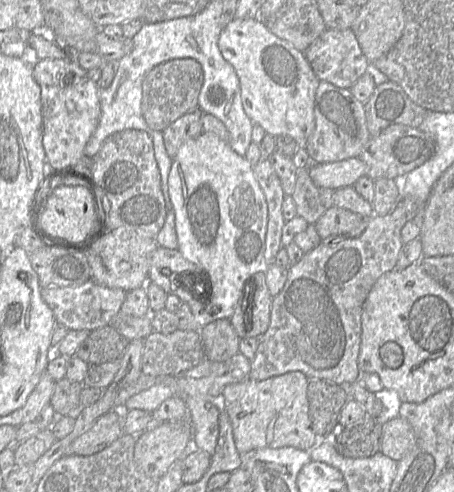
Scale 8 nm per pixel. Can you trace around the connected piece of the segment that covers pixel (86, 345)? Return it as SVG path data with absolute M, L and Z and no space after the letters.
M111 325L90 331L78 347L75 356L88 365L99 365L121 360L130 341Z

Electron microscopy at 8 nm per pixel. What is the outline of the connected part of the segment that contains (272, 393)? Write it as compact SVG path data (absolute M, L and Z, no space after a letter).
M292 371L262 381L245 379L227 385L221 395L221 406L229 416L235 446L243 457L255 450L293 447L310 451L319 442L310 426L307 387L309 379Z

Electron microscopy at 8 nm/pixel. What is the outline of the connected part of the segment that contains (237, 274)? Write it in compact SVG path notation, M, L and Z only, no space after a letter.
M203 132L201 133L201 135L199 135L196 138L193 139L189 139L187 140L178 150L177 155L172 159L172 166L171 166L171 170L169 173L169 177L168 177L168 190L169 190L169 195L173 204L173 208L175 211L175 227L176 227L176 233L177 233L177 237L178 237L178 244L179 244L179 251L181 252L181 254L189 261L193 262L194 264L196 264L200 270L206 274L206 281L207 281L207 287L208 287L208 294L205 298L199 299L198 303L197 303L197 307L200 310L199 314L193 313L197 323L198 323L198 327L199 329L203 328L205 325L207 325L208 323L214 321L214 320L218 320L218 319L230 319L234 312L235 309L237 307L238 301L240 299L240 297L243 295L243 291L245 290L245 287L247 289L247 298L246 298L246 302L248 302L248 294L249 294L249 288L250 288L250 283L251 280L253 278L253 275L259 271L263 271L266 273L266 271L268 270L268 267L270 265L267 264L266 260L265 260L265 245L266 245L266 232L267 232L267 224L268 224L268 205L267 205L267 201L266 201L266 197L265 194L257 180L257 177L255 175L254 172L254 166L245 158L245 156L241 156L239 155L236 151L234 151L231 146L228 144L228 142L221 140L218 136L216 136L213 133L210 132Z

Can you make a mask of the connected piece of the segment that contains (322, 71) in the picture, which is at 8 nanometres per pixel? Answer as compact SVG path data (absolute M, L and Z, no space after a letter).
M326 29L304 52L314 73L320 80L339 88L350 88L366 72L370 63L366 58L352 30Z

